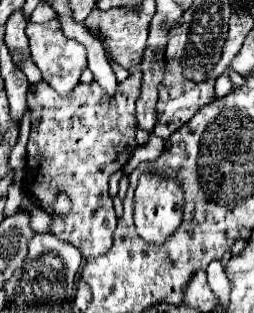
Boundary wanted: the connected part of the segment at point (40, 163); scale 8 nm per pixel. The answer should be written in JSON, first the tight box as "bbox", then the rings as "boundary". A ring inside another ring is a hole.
{"bbox":[24,74,142,260],"boundary":[[[130,74],[120,86],[120,100],[106,98],[104,90],[92,82],[92,84],[79,83],[68,96],[60,96],[48,84],[38,82],[30,84],[28,88],[28,110],[32,120],[32,132],[26,148],[26,170],[24,170],[24,188],[26,192],[38,200],[40,208],[46,210],[52,216],[50,232],[58,236],[60,240],[66,240],[80,248],[82,256],[86,260],[98,258],[100,254],[108,252],[112,246],[112,234],[116,230],[116,214],[112,200],[108,196],[108,180],[114,172],[122,170],[132,152],[136,150],[136,100],[140,98],[140,86],[142,86],[142,74]],[[58,194],[66,194],[72,202],[68,214],[56,214],[52,204]]]}

